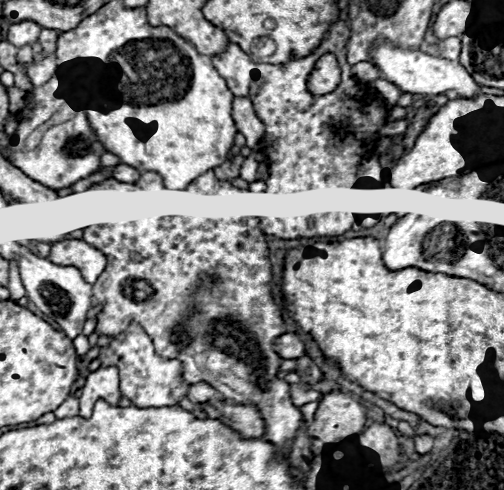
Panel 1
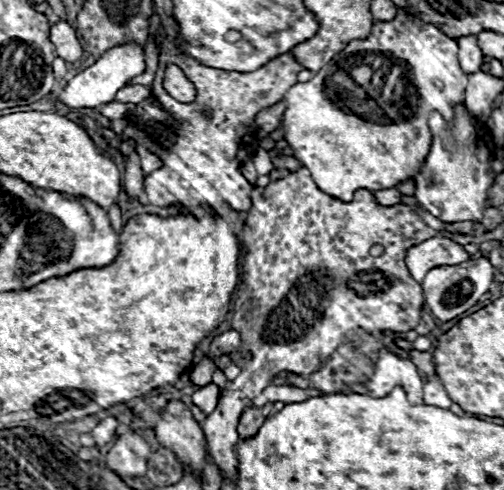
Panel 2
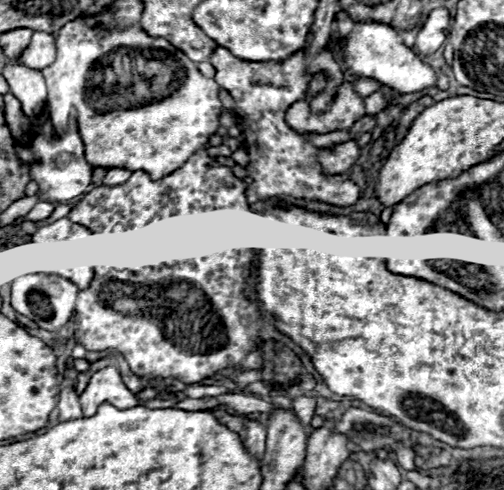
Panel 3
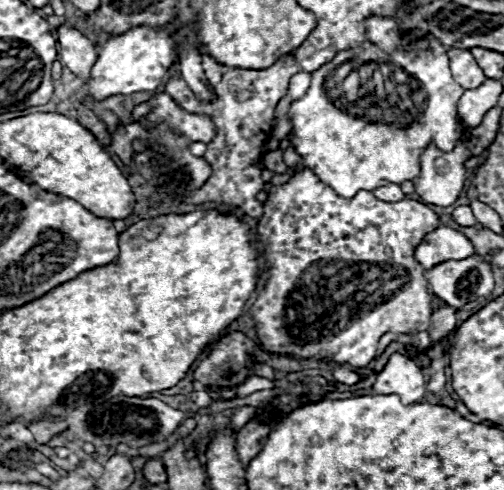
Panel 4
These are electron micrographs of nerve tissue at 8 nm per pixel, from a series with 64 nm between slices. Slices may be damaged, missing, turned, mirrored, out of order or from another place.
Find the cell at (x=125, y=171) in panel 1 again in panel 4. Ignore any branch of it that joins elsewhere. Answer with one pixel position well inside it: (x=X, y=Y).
(x=389, y=193)

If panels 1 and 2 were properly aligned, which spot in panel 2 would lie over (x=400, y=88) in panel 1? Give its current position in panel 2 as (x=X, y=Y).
(x=105, y=100)

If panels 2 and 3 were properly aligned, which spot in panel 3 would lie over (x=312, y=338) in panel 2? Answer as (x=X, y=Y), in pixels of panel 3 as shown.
(x=182, y=349)

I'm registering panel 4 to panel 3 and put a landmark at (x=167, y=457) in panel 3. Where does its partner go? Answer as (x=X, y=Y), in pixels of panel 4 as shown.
(x=337, y=446)

